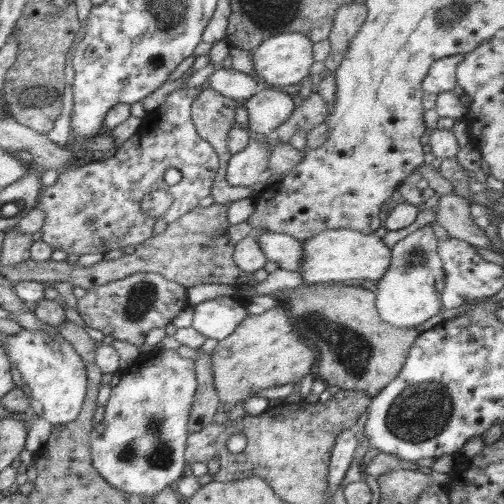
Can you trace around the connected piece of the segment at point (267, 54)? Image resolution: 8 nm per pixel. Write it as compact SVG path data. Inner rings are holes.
M298 32L278 34L267 38L252 50L255 71L266 84L275 88L299 84L302 78L310 74L310 68L314 62L312 45L310 38Z

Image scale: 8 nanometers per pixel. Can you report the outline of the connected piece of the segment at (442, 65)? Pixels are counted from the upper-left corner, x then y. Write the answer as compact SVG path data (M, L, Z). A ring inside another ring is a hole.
M455 54L433 62L426 78L422 81L424 92L434 92L438 95L456 88L456 67L462 58L464 54Z

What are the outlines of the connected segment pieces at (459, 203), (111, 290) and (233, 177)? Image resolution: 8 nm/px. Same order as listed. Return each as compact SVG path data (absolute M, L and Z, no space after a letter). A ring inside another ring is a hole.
M438 196L439 205L434 211L437 218L434 222L440 224L448 235L458 240L464 240L474 247L490 249L492 244L487 233L479 228L471 216L471 202L462 196Z
M137 272L87 290L85 296L78 300L76 310L88 326L100 330L105 336L126 340L139 347L150 330L168 326L188 305L185 286L158 273Z
M252 138L242 152L230 157L225 175L226 182L234 187L256 185L266 175L268 159L270 150L265 139Z

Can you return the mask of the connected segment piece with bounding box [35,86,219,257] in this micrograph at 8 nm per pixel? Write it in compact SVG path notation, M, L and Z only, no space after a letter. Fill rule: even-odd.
M182 86L166 97L158 108L148 112L143 118L143 123L138 133L132 135L122 144L118 144L113 156L99 161L92 161L59 174L56 184L42 188L38 196L36 207L44 212L44 221L40 240L46 242L53 251L61 250L66 254L105 254L110 251L123 251L127 246L137 247L153 236L156 216L142 212L142 199L153 190L165 190L174 200L172 206L162 215L163 222L174 222L184 214L191 212L199 206L200 200L210 195L216 172L219 169L218 153L212 145L204 140L196 130L191 119L191 106L194 99L200 95L201 87ZM169 168L182 172L183 178L179 184L168 186L163 180L163 175Z

